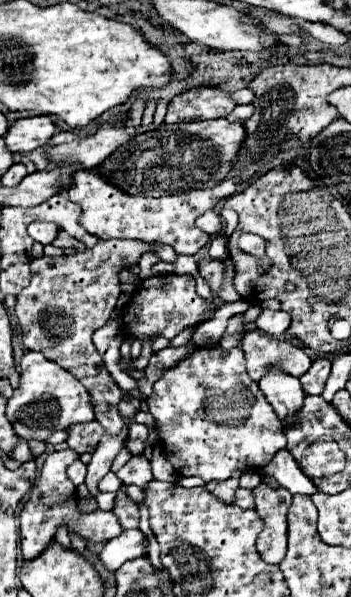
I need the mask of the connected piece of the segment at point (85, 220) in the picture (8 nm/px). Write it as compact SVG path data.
M80 168L76 172L76 182L74 186L70 186L68 194L70 194L70 200L82 208L82 216L78 218L80 226L84 226L98 240L130 238L146 244L172 246L176 254L192 256L200 252L210 240L206 232L196 228L194 224L196 218L202 216L206 210L214 208L222 198L234 196L238 190L240 188L234 186L234 182L230 182L228 178L208 190L190 190L190 192L162 196L162 198L146 198L146 196L136 198L130 194L124 194L122 190L106 182L98 172Z

